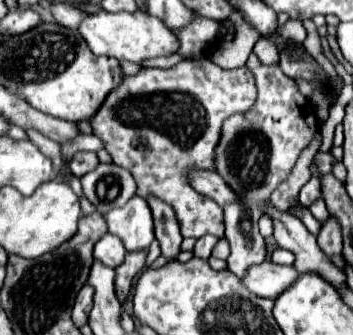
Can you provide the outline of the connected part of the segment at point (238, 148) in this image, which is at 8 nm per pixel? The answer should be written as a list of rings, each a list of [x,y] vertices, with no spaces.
[[[250,54],[246,66],[256,76],[258,100],[250,112],[234,114],[222,128],[222,140],[216,150],[216,172],[238,192],[240,202],[224,208],[226,240],[230,242],[228,270],[244,278],[248,268],[266,260],[266,242],[258,232],[258,218],[262,216],[260,204],[270,198],[272,190],[288,178],[302,148],[310,144],[318,132],[316,114],[308,100],[298,92],[296,84],[276,66],[264,66]]]

